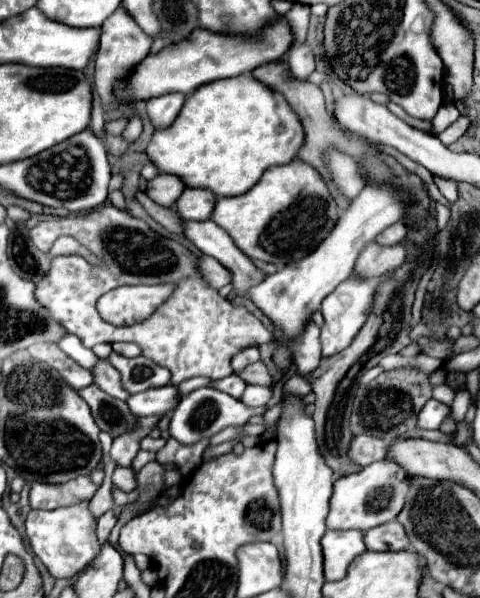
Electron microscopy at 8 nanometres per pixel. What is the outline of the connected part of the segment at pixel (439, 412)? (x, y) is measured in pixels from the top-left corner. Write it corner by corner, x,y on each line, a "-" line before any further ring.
430,399
424,409
418,413
418,429
438,429
440,423
444,421
444,417
450,413
450,407
446,407
444,403

